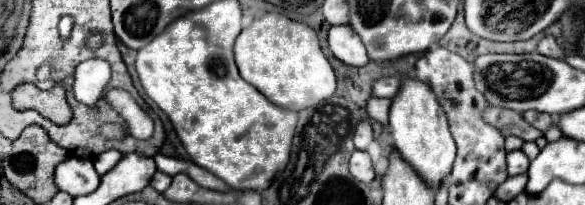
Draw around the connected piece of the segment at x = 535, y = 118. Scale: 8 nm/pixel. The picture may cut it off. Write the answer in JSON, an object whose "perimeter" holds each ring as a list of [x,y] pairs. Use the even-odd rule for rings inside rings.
{"perimeter":[[[523,112],[523,118],[525,118],[531,126],[539,128],[541,132],[545,132],[545,130],[551,126],[551,116],[549,116],[549,114],[543,114],[543,112]]]}

